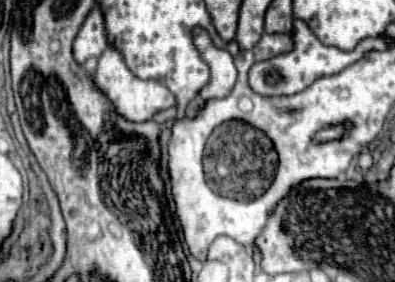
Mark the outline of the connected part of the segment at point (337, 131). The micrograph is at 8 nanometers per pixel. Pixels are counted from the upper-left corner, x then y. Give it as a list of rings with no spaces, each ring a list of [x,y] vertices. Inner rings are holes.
[[[338,124],[338,126],[332,126],[332,128],[326,128],[326,130],[318,132],[316,140],[318,140],[318,142],[322,142],[322,140],[334,140],[334,138],[342,138],[342,136],[346,134],[346,130],[348,130],[348,126]]]

